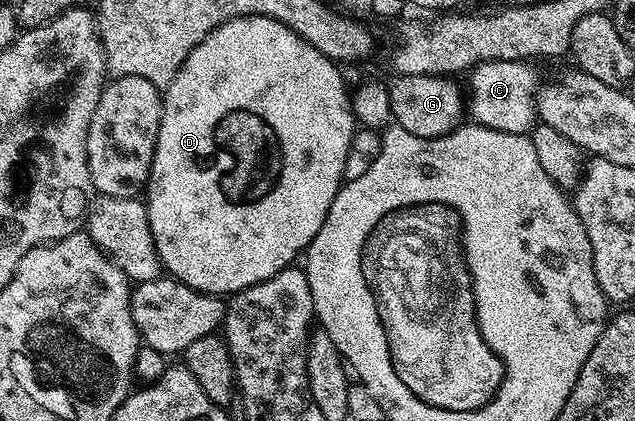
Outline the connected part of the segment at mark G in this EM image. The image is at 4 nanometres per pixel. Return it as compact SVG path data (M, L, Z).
M421 74L420 76L393 75L391 81L387 81L386 91L389 94L390 112L395 125L404 128L406 132L414 136L420 136L422 139L442 138L450 134L463 118L466 110L464 94L457 86L457 81L445 75Z

